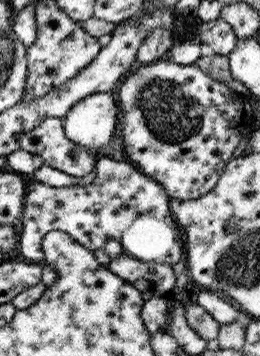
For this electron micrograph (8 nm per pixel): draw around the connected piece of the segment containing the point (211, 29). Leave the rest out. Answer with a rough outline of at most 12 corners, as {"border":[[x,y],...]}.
{"border":[[221,17],[198,26],[201,43],[227,56],[238,41]]}

